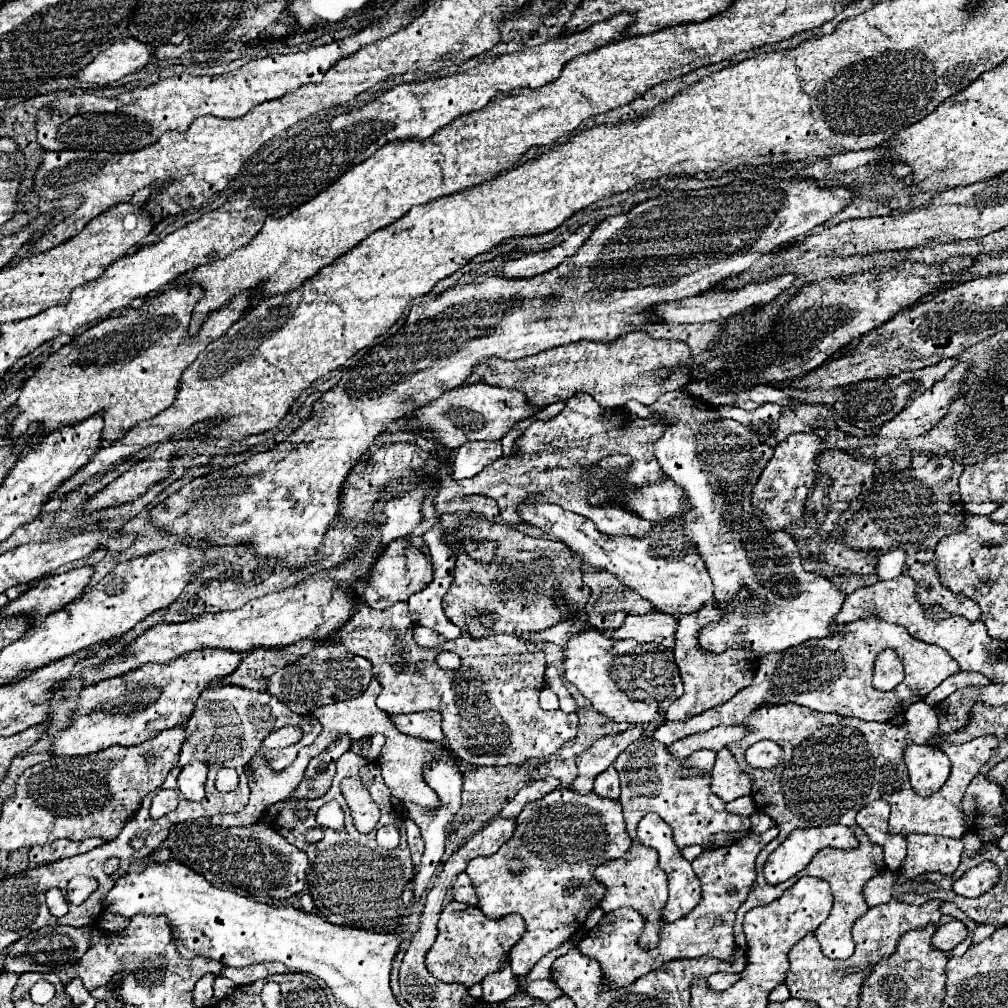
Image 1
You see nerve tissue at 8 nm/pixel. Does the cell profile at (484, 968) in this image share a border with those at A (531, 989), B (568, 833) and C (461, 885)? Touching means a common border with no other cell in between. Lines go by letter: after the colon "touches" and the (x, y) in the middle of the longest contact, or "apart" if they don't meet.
A: apart
B: touches (505, 916)
C: touches (463, 902)

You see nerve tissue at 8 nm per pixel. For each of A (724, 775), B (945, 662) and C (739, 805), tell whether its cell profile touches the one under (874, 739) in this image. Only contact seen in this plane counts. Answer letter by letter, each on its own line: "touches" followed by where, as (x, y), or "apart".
A: touches (742, 769)
B: touches (816, 710)
C: touches (753, 801)

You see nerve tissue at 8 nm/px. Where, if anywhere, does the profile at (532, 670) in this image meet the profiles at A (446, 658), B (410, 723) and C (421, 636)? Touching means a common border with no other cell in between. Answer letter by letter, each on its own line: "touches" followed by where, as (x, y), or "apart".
A: touches (448, 669)
B: touches (423, 710)
C: touches (423, 646)

